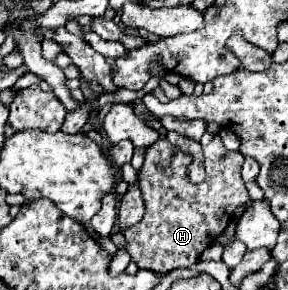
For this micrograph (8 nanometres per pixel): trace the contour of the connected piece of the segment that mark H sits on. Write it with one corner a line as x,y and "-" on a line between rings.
211,133
201,137
201,147
205,147
207,177
199,185
193,185
185,173
191,159
167,143
167,139
159,139
145,149
145,161
137,175
147,213
135,227
137,231
123,233
131,261
141,269
167,273
175,267
191,267
197,257
217,241
237,207
249,201
247,187
241,179
243,155
239,151
225,149
221,137

